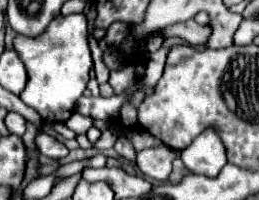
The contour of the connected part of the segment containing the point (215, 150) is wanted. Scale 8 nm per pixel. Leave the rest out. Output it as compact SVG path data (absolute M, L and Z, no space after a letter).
M207 128L181 152L181 160L191 172L215 178L227 164L225 146L219 132L215 128Z

